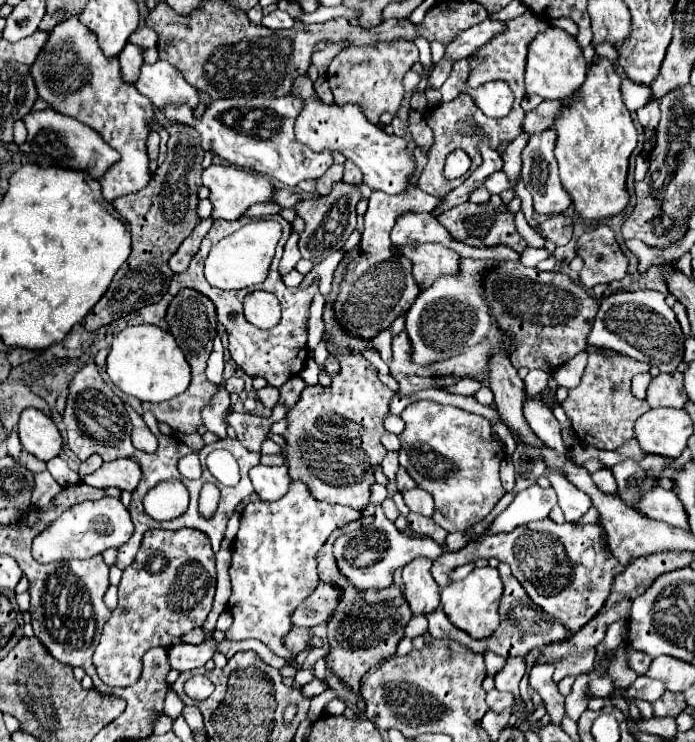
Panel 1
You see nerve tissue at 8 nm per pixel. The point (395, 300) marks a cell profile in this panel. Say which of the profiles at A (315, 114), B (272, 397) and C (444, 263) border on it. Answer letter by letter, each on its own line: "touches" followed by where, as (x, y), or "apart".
A: touches (389, 193)
B: apart
C: touches (411, 270)

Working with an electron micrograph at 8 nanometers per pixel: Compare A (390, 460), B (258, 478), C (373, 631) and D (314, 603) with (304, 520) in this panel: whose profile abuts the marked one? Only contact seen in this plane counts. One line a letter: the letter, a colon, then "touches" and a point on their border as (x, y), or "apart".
A: apart
B: touches (279, 497)
C: touches (341, 526)
D: touches (301, 602)

